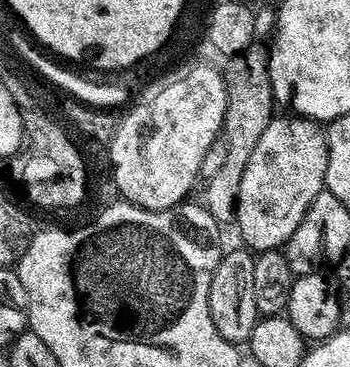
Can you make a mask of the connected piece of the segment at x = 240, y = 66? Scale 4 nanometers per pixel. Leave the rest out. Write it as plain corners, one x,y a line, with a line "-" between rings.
254,42
249,49
238,56
228,57
226,68
223,68
227,108
223,125
223,139
227,146
227,155
219,174
208,177
205,183
205,209
215,218
218,225
232,225
237,214
237,195
239,182
243,182
243,170
247,170
247,161
259,143
263,130
273,121
275,101
273,87
269,81
269,54
266,45

